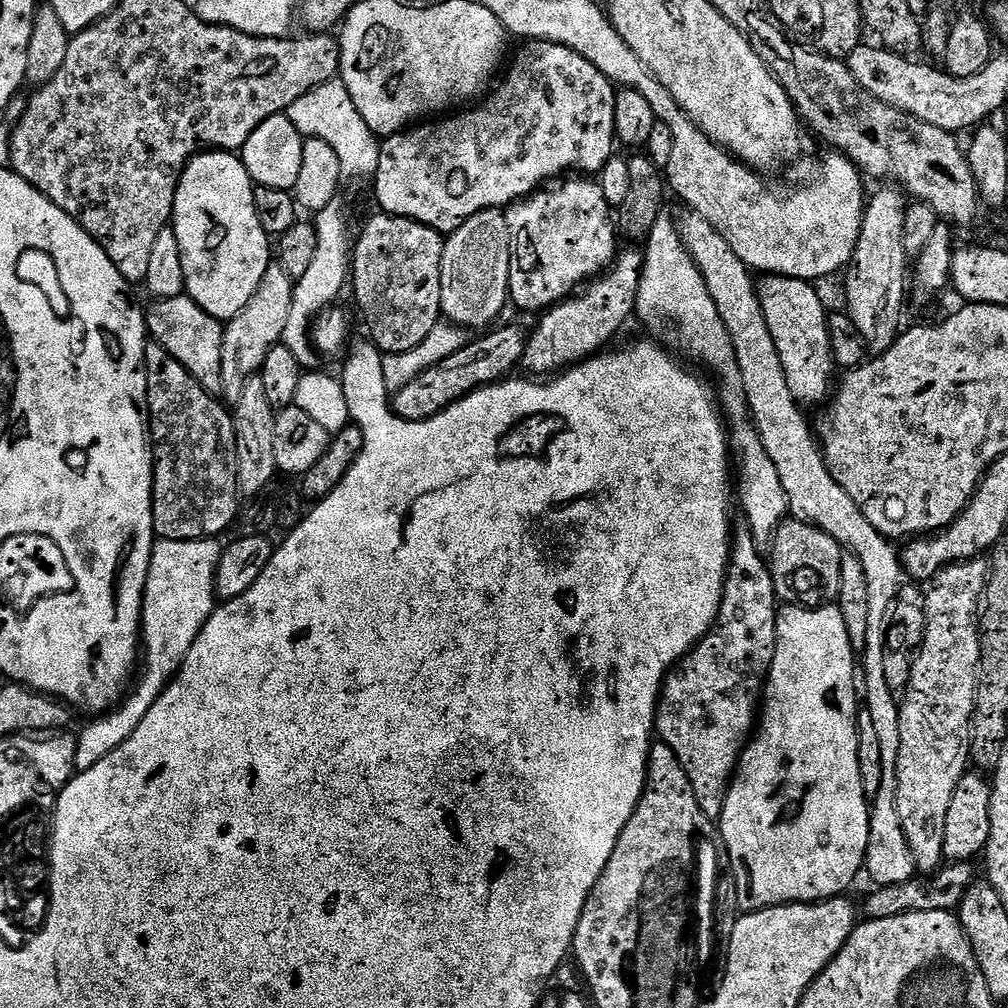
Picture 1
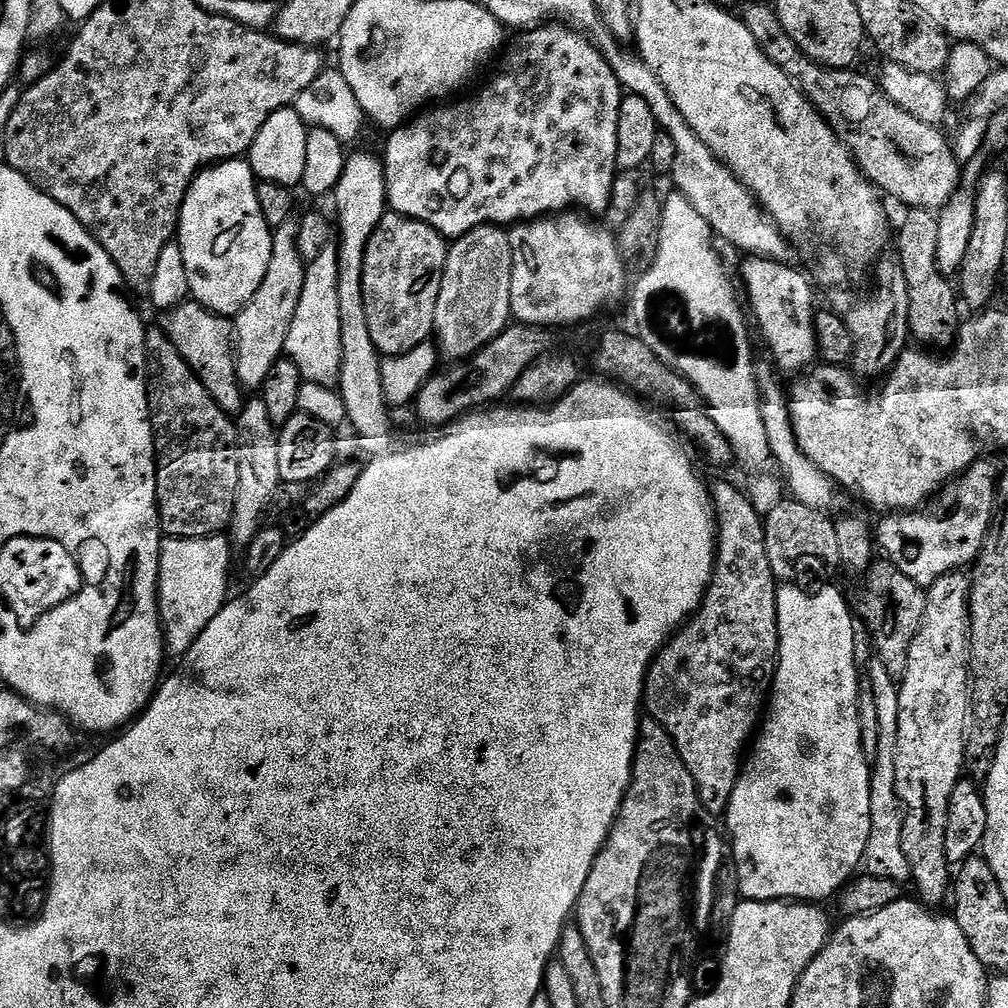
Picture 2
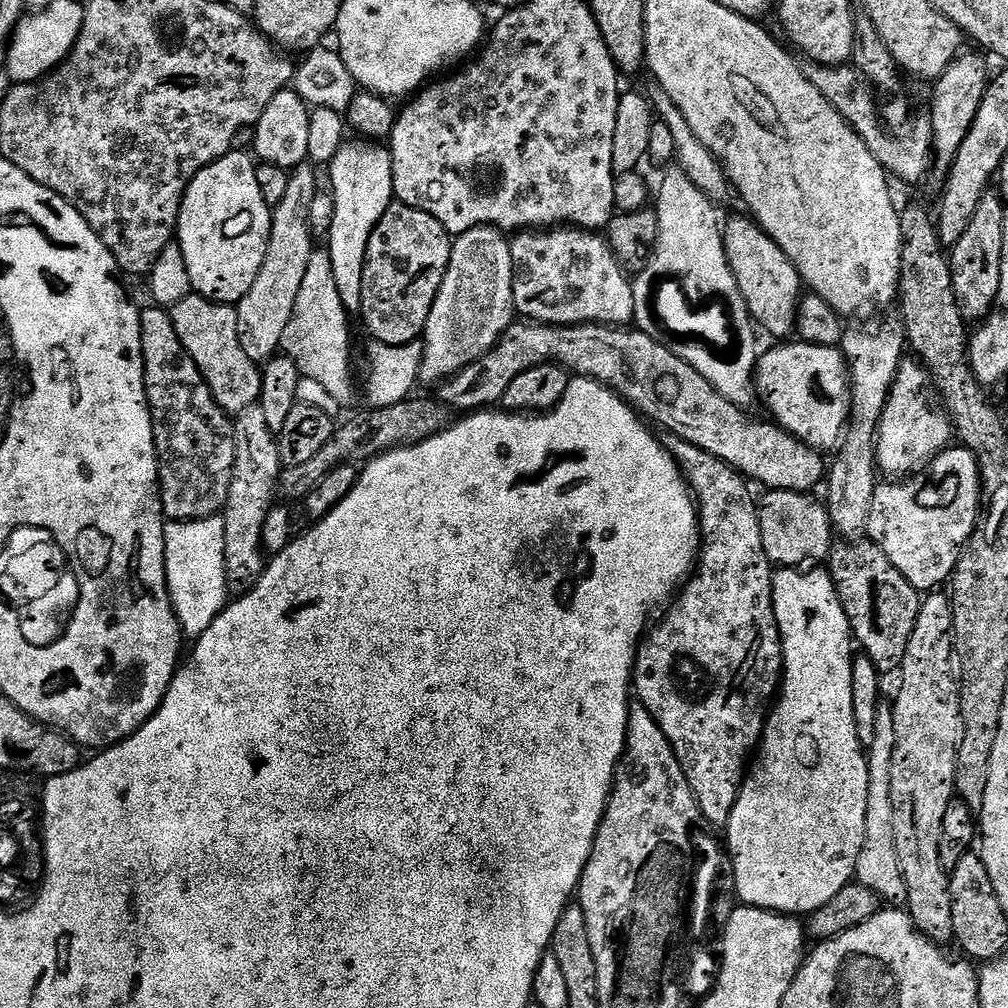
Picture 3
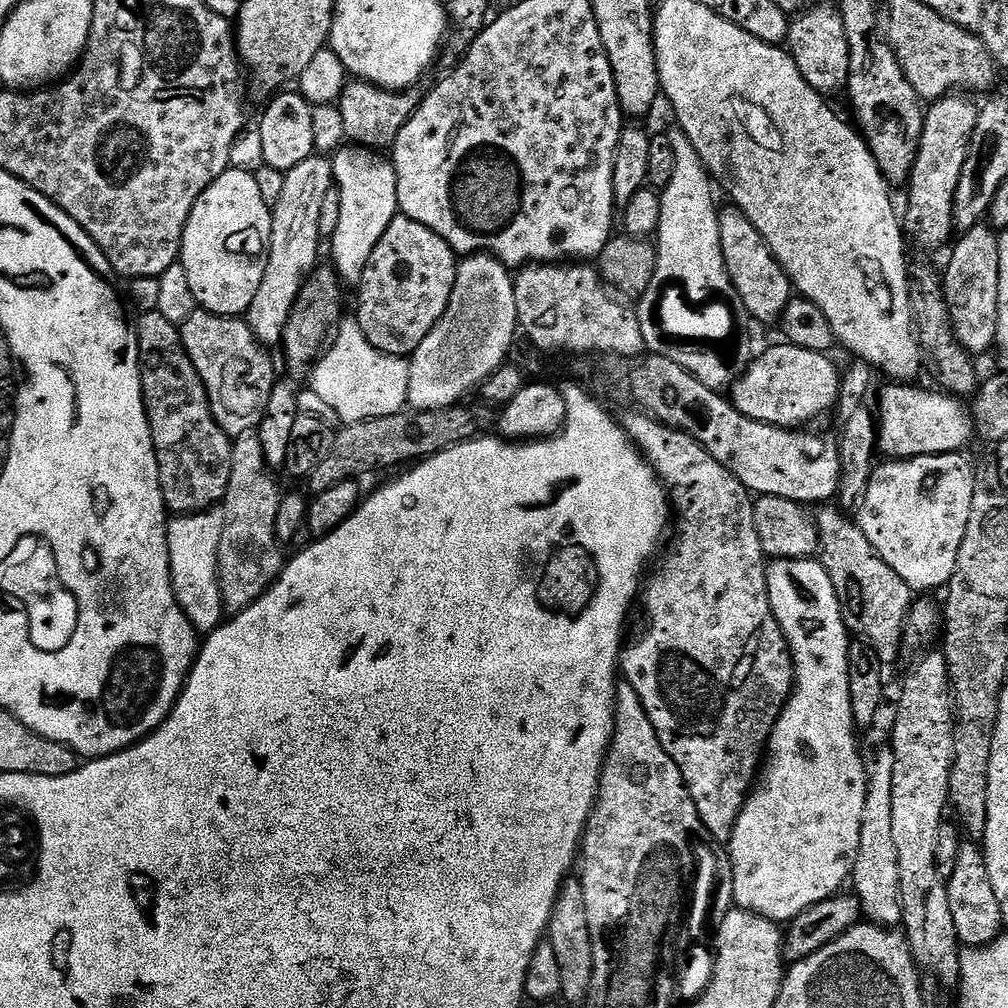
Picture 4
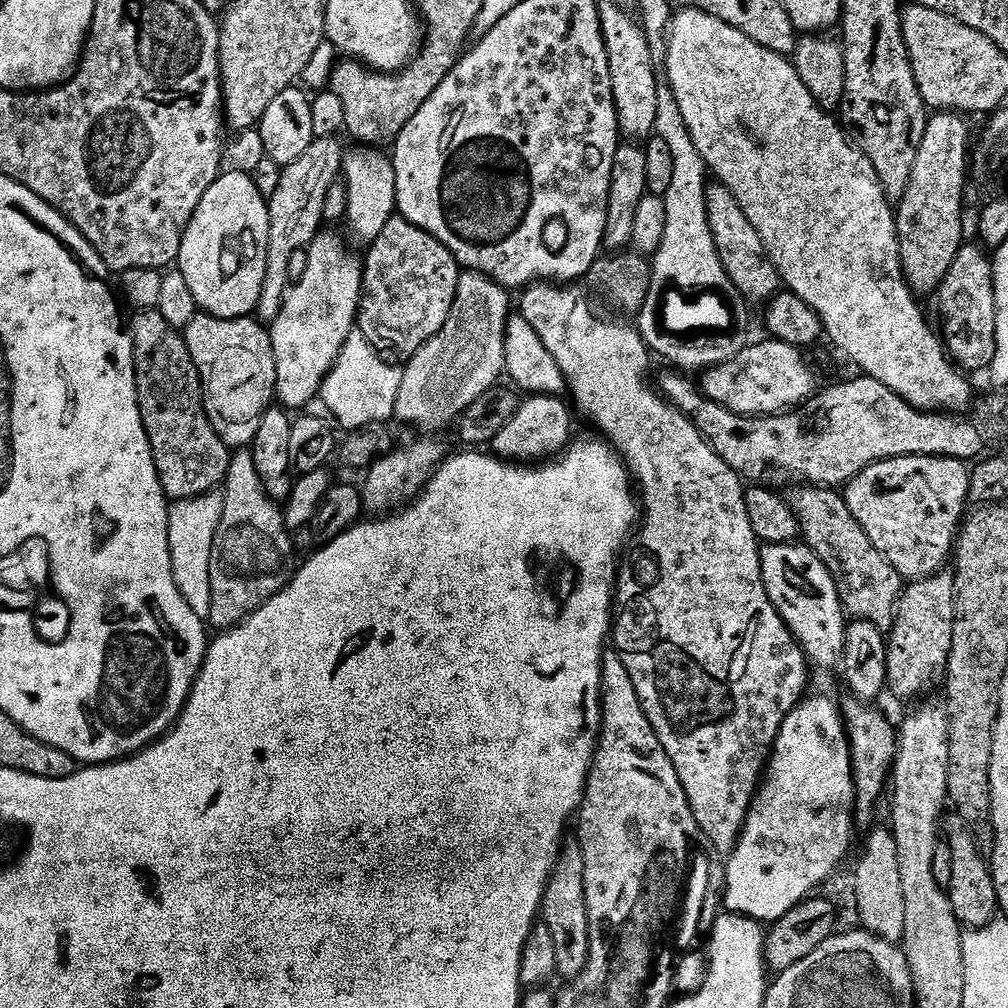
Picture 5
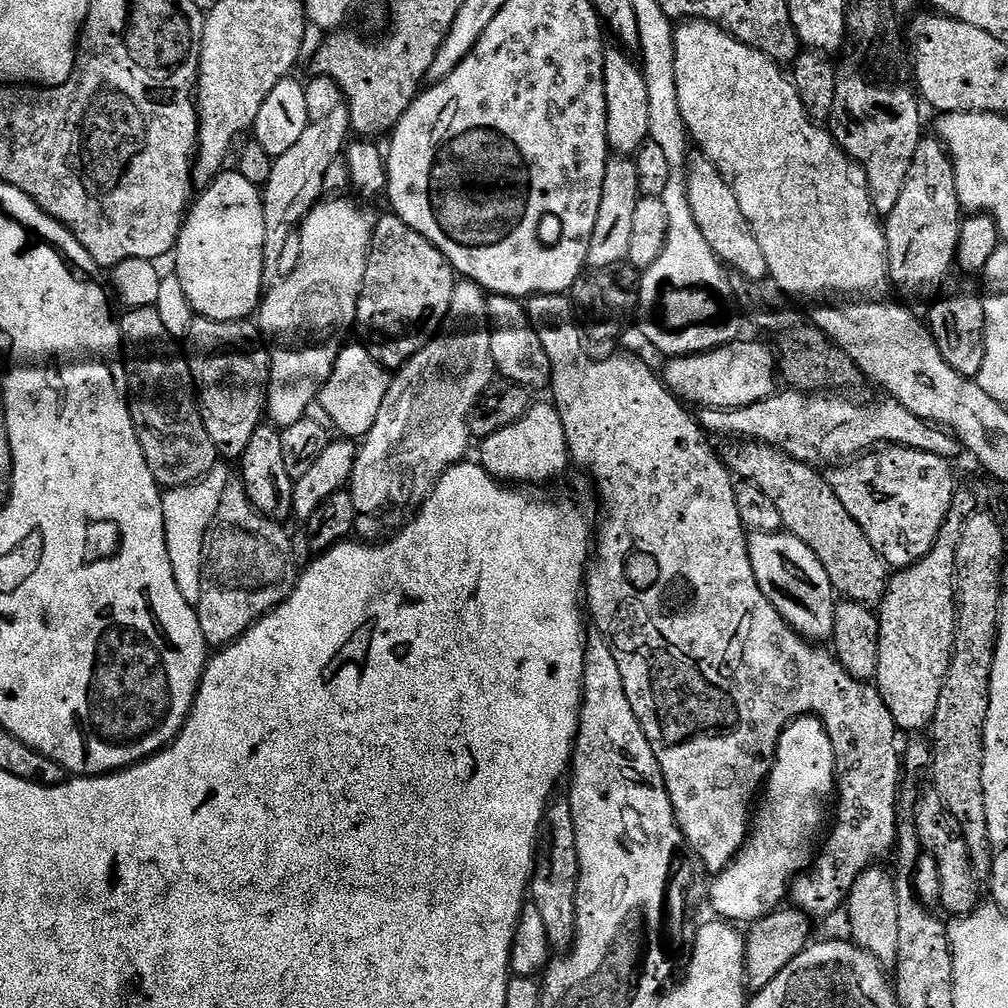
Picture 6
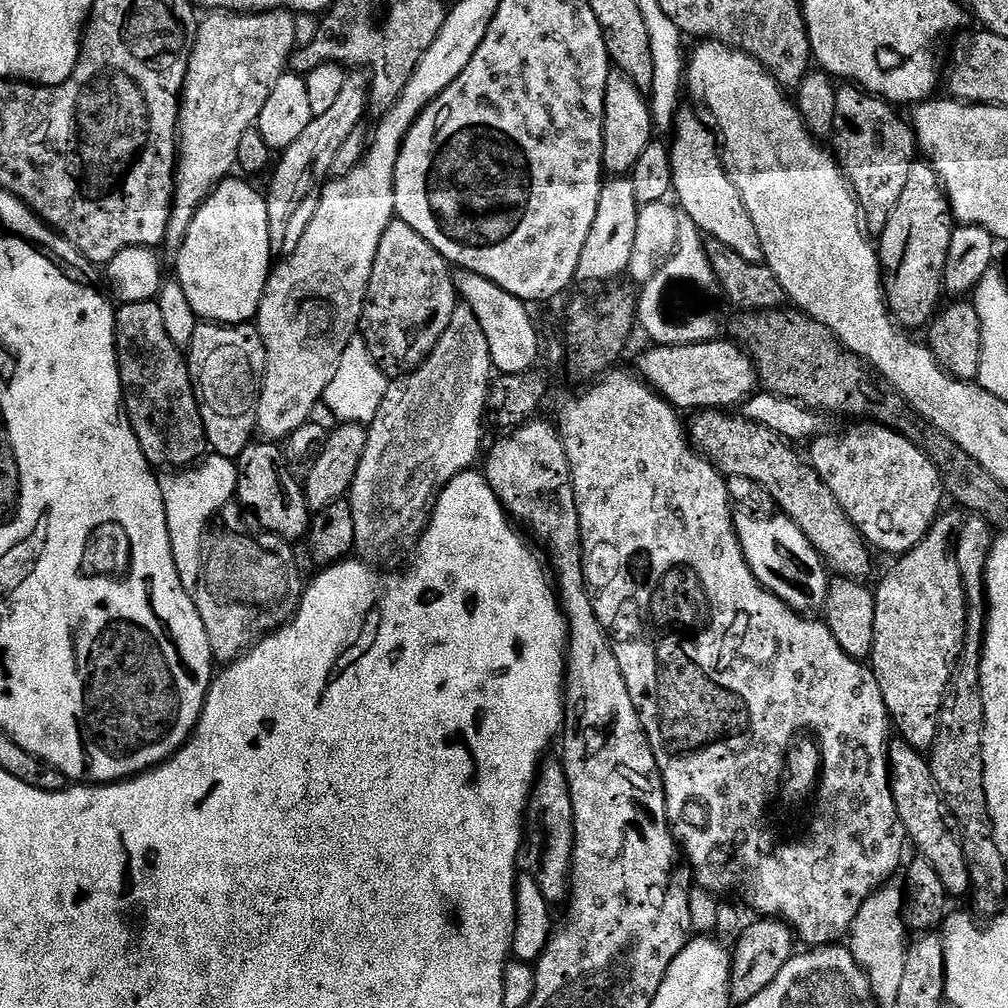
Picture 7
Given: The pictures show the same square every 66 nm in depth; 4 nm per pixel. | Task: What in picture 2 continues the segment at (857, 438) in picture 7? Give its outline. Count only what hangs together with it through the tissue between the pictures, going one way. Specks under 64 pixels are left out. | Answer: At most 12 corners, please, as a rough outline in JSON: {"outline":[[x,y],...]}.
{"outline":[[977,458],[945,516],[896,510],[874,532],[925,590],[975,565],[994,524],[998,471]]}

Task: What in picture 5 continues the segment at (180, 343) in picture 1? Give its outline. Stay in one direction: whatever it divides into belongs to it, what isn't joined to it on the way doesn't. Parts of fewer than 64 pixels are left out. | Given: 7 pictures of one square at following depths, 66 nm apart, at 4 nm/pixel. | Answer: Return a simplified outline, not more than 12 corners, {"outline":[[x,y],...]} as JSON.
{"outline":[[197,314],[182,335],[210,426],[247,449],[277,399],[269,329]]}

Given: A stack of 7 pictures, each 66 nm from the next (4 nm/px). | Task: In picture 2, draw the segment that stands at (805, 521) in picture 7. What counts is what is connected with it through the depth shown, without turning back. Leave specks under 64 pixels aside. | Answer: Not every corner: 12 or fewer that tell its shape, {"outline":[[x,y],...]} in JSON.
{"outline":[[893,564],[863,577],[875,659],[903,678],[926,592]]}

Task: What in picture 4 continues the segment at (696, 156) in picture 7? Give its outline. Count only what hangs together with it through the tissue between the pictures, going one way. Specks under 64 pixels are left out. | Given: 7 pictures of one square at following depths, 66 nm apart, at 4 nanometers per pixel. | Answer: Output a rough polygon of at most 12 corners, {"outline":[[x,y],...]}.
{"outline":[[721,207],[726,270],[753,321],[774,325],[792,281],[741,208]]}

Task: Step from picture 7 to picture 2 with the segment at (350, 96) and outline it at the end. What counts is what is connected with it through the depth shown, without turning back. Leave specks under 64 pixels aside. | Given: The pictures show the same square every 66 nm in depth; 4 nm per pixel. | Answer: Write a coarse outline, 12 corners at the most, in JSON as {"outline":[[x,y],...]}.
{"outline":[[298,227],[272,233],[270,270],[234,317],[236,373],[263,389],[285,355],[306,262]]}

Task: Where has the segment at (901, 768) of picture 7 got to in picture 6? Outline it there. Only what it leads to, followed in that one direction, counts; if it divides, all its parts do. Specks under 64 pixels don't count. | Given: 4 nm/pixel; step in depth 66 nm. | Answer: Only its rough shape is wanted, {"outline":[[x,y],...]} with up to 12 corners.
{"outline":[[935,790],[914,820],[941,874],[939,903],[977,911],[981,873],[962,826]]}

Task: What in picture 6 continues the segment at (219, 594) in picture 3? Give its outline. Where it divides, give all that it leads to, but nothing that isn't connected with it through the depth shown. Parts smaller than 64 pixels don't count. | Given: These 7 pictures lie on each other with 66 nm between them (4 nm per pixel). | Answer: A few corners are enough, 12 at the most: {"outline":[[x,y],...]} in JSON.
{"outline":[[224,466],[163,493],[174,582],[200,599],[204,546],[230,476]]}

